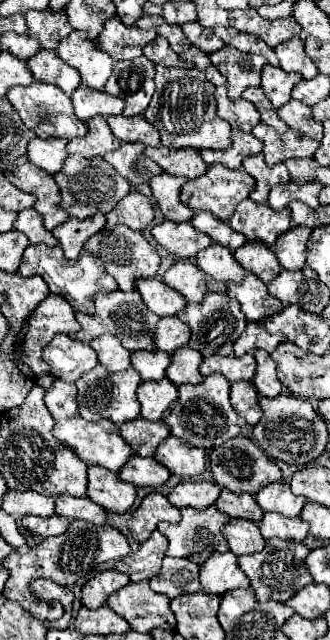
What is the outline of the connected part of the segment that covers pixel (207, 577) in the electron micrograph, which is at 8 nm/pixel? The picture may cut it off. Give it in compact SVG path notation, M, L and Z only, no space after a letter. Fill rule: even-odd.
M232 552L212 554L200 566L200 582L202 582L202 590L206 594L218 594L218 596L222 596L224 592L234 590L234 588L250 586L248 576L242 570L238 570L236 556Z

